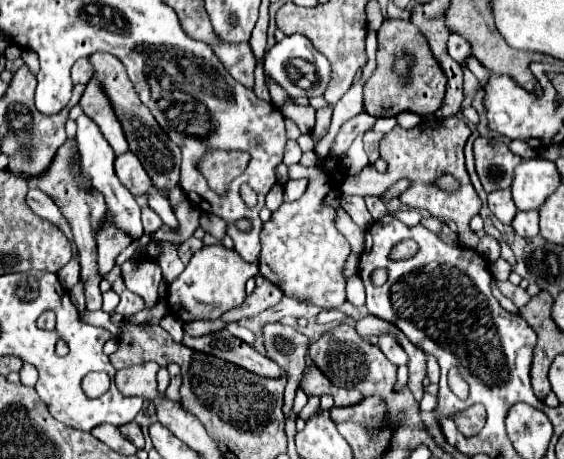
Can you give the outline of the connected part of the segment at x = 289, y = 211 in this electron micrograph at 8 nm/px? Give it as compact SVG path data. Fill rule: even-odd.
M300 163L288 167L288 175L306 175L310 179L310 185L308 185L308 191L298 201L282 203L280 209L272 213L270 221L264 223L264 229L260 233L260 241L262 241L260 275L266 277L270 283L274 283L290 299L308 301L322 309L338 309L340 305L346 303L346 291L344 291L346 277L342 271L350 255L350 243L336 229L336 211L324 205L324 197L330 191L330 179L324 177L324 173L320 173L318 169L306 169Z

